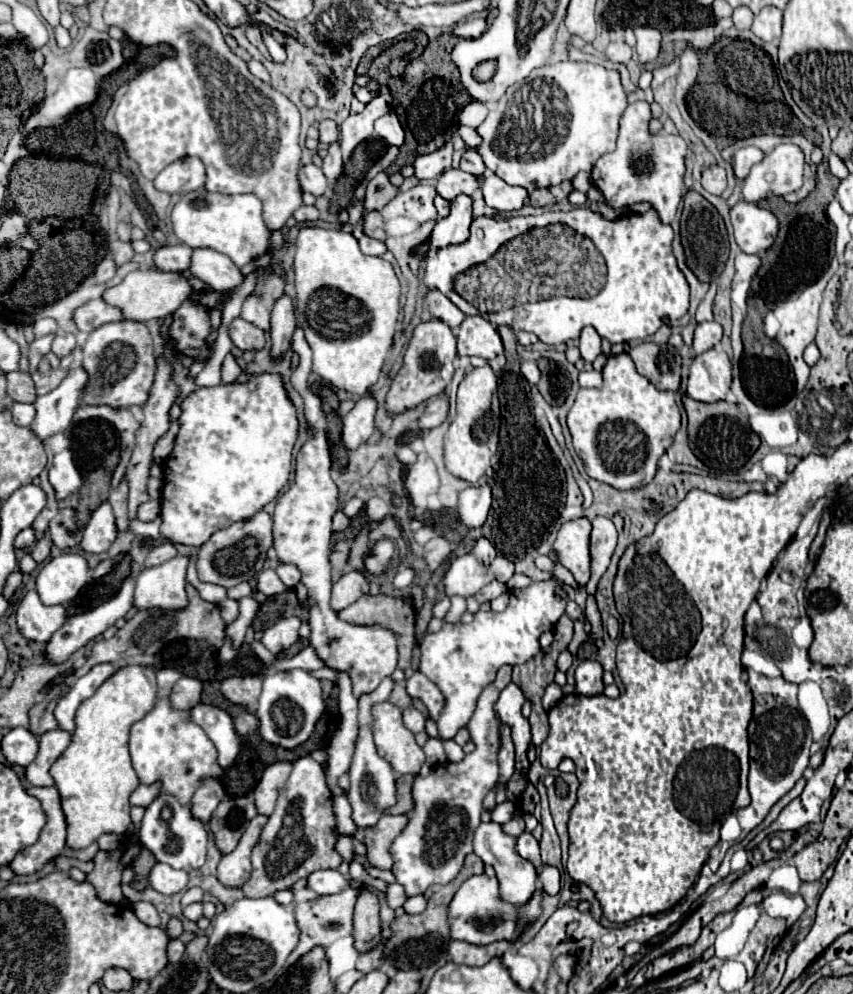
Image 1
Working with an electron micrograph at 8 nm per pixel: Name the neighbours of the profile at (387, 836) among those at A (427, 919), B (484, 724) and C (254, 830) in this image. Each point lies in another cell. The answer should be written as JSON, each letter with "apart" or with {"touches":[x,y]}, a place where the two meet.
{"A":"apart","B":{"touches":[393,841]},"C":"apart"}

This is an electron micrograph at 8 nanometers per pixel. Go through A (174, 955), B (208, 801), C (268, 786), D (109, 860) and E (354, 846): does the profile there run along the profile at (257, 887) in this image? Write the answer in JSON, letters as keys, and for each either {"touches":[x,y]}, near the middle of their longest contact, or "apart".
{"A":"apart","B":"apart","C":{"touches":[280,790]},"D":"apart","E":{"touches":[337,851]}}

